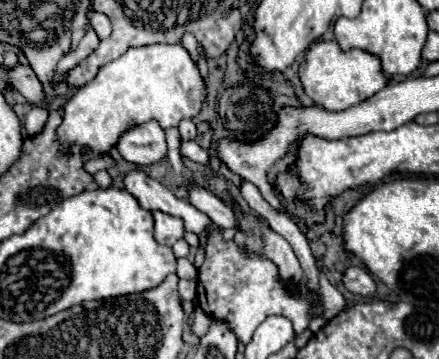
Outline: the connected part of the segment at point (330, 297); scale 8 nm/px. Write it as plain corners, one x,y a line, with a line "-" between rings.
316,259
316,267
318,267
318,271
320,271
320,277
318,277
318,281
320,281
322,307
324,307
324,311
322,311
322,317
324,317
326,321
330,321
332,317
336,317
336,313
340,313
340,309
344,309
346,301
344,301
344,297
340,295
340,291
328,283
328,279
326,279
324,271
322,271
322,259

